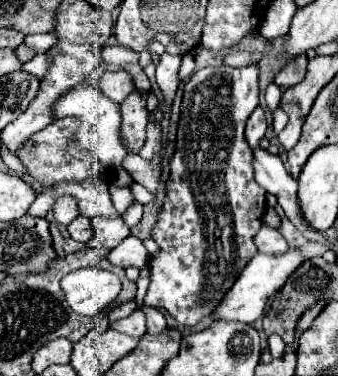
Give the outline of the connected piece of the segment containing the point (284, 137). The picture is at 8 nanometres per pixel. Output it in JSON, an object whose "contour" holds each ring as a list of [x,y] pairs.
{"contour":[[[283,104],[283,110],[287,112],[289,122],[287,122],[285,130],[277,138],[279,138],[279,144],[285,150],[291,150],[297,144],[297,140],[299,140],[299,132],[301,132],[301,126],[303,126],[303,118],[299,114],[297,104]]]}

